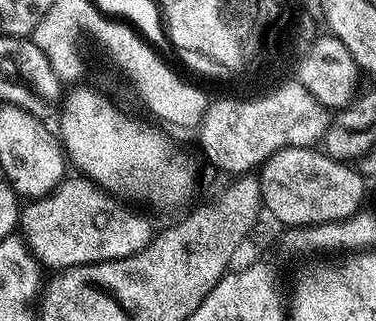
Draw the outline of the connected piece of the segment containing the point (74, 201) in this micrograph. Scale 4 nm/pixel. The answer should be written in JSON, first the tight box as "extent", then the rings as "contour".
{"extent":[17,176,153,272],"contour":[[[68,176],[52,194],[28,201],[20,209],[17,230],[40,267],[52,266],[55,272],[70,266],[121,260],[144,250],[153,237],[150,220],[125,206],[91,179]]]}

